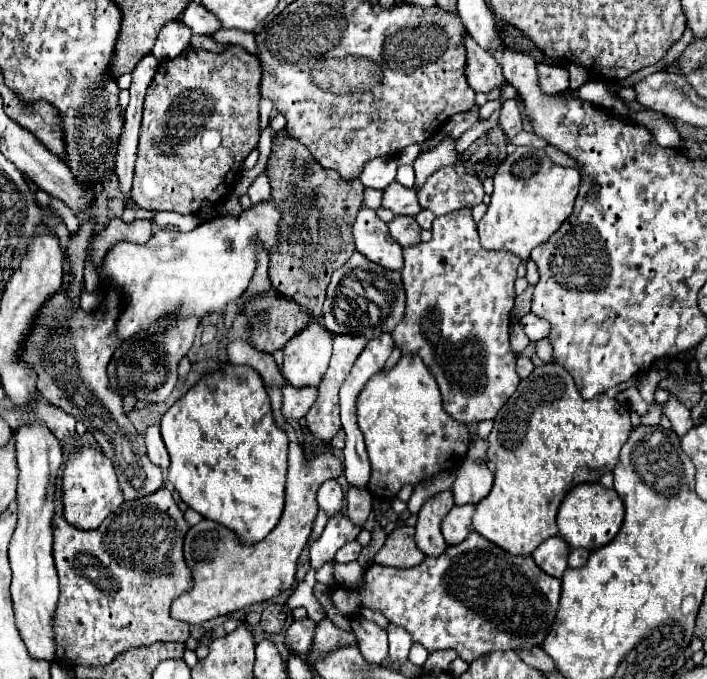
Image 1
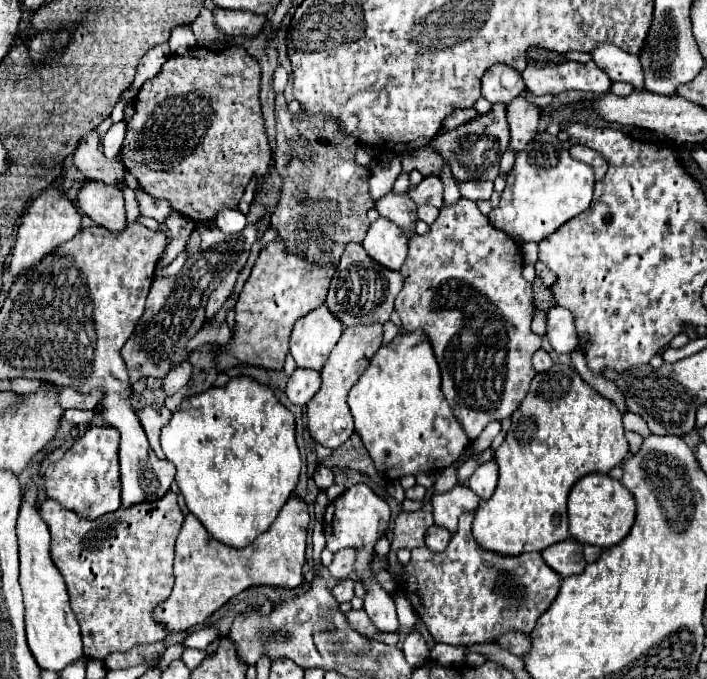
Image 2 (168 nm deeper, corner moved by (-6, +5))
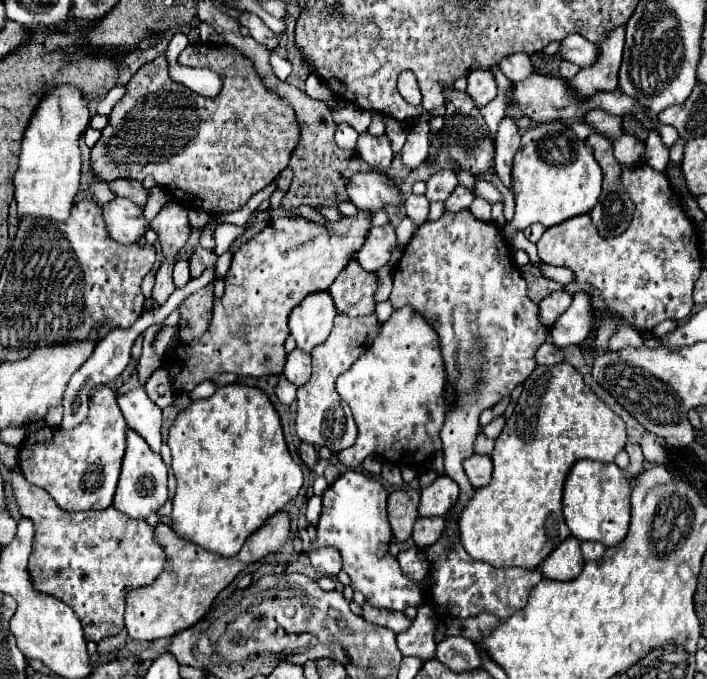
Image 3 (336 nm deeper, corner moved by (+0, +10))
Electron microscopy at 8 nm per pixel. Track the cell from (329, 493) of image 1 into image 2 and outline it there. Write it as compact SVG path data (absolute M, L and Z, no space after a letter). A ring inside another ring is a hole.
M318 464L316 472L314 472L314 482L316 482L316 486L318 486L320 490L330 488L330 486L334 484L334 474L332 474L332 470L328 470L326 466Z

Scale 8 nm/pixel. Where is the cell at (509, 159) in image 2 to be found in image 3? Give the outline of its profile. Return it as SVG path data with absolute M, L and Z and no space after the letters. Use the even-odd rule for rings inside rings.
M493 173L492 179L493 183L503 196L504 217L507 222L510 222L514 216L514 208L515 208L514 195L508 188L506 188L502 184L501 180L499 179L496 173Z

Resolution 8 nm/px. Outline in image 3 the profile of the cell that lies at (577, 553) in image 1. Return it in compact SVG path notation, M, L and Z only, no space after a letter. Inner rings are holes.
M596 541L582 543L582 555L586 561L598 561L604 555L604 551L606 551L606 547L602 543L596 543Z

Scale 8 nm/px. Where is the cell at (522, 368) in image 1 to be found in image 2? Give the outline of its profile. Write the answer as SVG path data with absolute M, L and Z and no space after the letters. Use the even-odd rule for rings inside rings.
M538 350L536 354L534 354L534 358L532 358L532 362L534 362L534 368L536 368L536 372L546 372L554 362L552 362L552 358L550 358L550 354L546 352L546 350Z

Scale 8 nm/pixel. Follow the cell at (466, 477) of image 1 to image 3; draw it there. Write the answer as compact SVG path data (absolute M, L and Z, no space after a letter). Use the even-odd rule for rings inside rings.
M472 455L464 461L464 471L470 479L470 483L480 489L490 483L492 477L492 459L490 455Z

